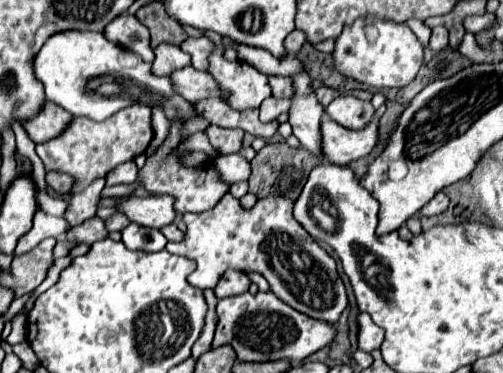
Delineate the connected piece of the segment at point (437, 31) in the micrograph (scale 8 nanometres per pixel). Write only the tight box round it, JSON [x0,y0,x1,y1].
[429,27,447,51]

